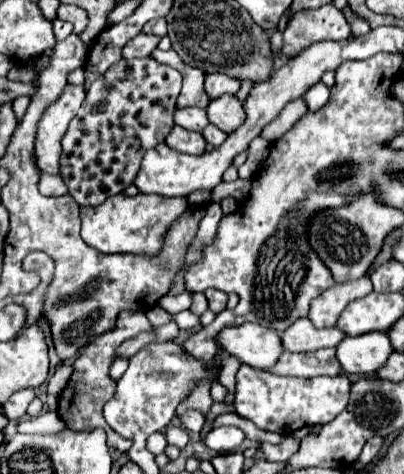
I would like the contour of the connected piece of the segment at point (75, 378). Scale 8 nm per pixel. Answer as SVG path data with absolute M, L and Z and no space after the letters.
M122 311L122 313L118 313L116 327L112 331L104 333L104 335L98 335L90 345L86 345L82 349L82 353L74 361L74 373L72 373L66 389L58 397L58 413L70 429L74 429L74 431L92 431L92 429L100 427L100 429L106 431L106 445L110 449L120 451L120 453L126 453L130 449L132 441L124 439L116 431L112 431L108 427L108 423L104 421L104 417L102 417L102 407L112 397L114 387L116 387L116 381L110 377L110 365L114 363L116 349L120 347L122 341L132 339L140 331L148 331L148 329L150 329L150 321L142 311Z

